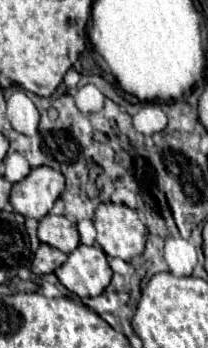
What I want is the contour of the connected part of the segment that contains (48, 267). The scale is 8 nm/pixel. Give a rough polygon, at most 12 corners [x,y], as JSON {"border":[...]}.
{"border":[[40,244],[32,260],[32,272],[42,276],[66,262],[66,254]]}

